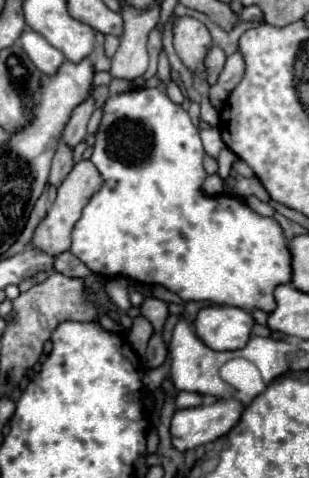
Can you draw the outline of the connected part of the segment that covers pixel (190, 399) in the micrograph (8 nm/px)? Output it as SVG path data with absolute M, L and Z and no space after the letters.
M178 392L178 396L176 396L176 408L196 408L200 404L202 404L202 396L200 394Z

